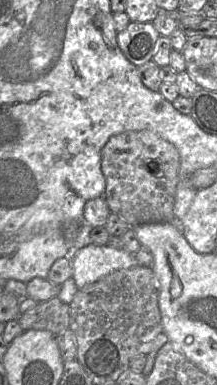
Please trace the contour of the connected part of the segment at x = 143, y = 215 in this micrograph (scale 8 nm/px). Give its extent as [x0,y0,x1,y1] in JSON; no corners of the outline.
[101,130,180,227]

